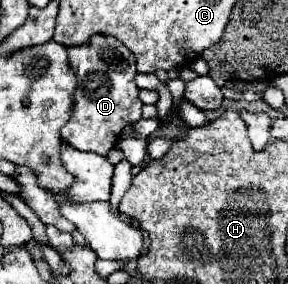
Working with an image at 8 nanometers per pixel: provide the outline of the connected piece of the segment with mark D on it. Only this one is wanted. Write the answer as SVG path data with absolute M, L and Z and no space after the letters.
M93 36L85 46L69 48L69 64L77 76L75 112L61 128L61 138L83 152L97 152L107 156L117 134L127 122L141 120L143 102L135 84L135 56L127 46L113 36Z

